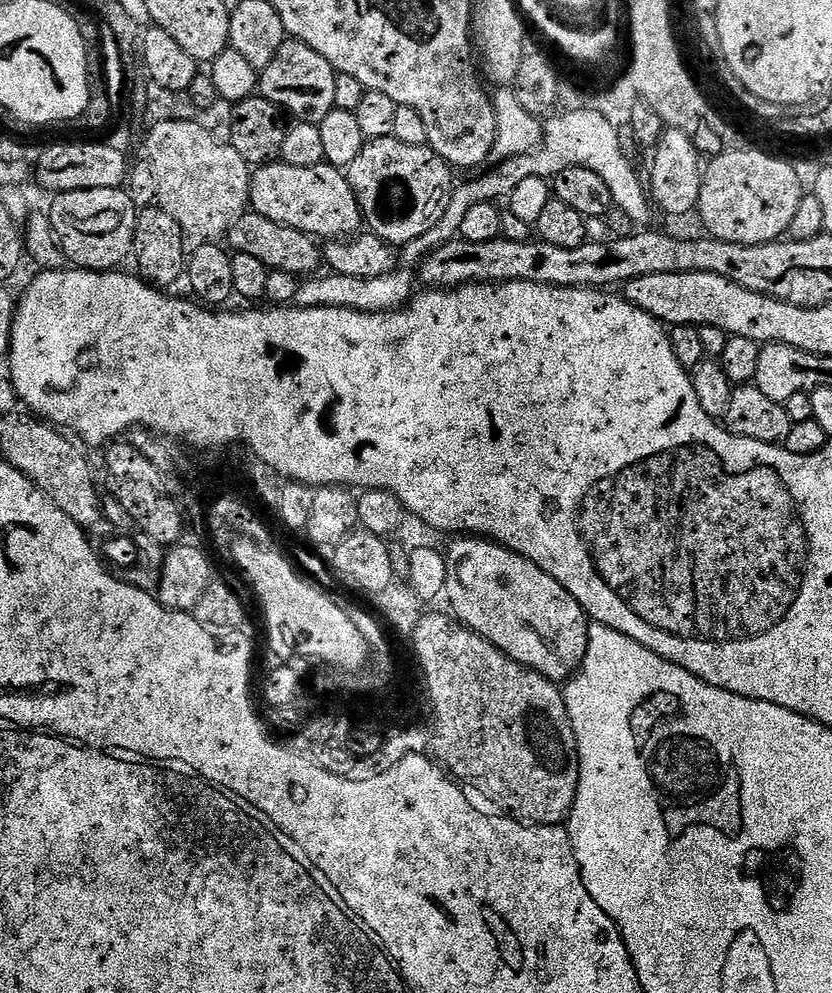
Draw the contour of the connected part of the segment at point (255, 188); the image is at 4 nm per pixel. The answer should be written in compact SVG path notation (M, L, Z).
M268 162L257 167L248 184L251 211L270 218L282 226L290 226L306 235L319 238L340 238L361 227L360 208L356 205L345 173L327 162L310 166L290 166Z

